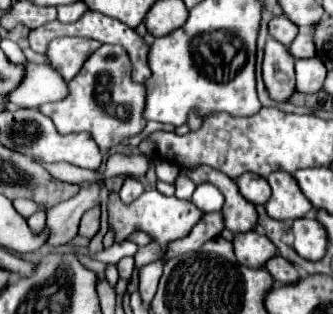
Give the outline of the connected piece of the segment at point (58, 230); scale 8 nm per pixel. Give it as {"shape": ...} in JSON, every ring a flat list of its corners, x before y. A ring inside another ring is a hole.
{"shape":[[92,184,90,188,82,186,80,192,68,200,68,202,60,202,58,206,54,206,52,210,48,210,48,220,46,226,50,228,50,246,60,246,60,244,68,244,70,240,76,238,78,234,78,226,80,226,80,218,82,214,92,208,94,204,100,204,98,198,98,186]]}

